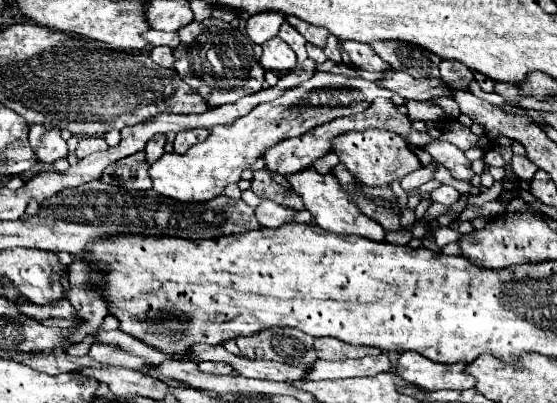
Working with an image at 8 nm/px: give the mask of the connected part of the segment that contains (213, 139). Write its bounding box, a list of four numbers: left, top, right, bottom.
[150,71,380,203]

